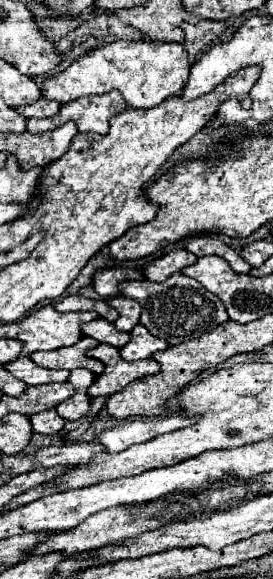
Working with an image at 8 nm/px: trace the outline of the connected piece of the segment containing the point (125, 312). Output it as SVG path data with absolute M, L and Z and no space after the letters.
M115 296L113 300L107 300L109 306L113 306L119 312L119 318L115 324L117 330L129 332L137 322L139 322L139 314L141 314L141 306L135 300L129 300L125 296Z

